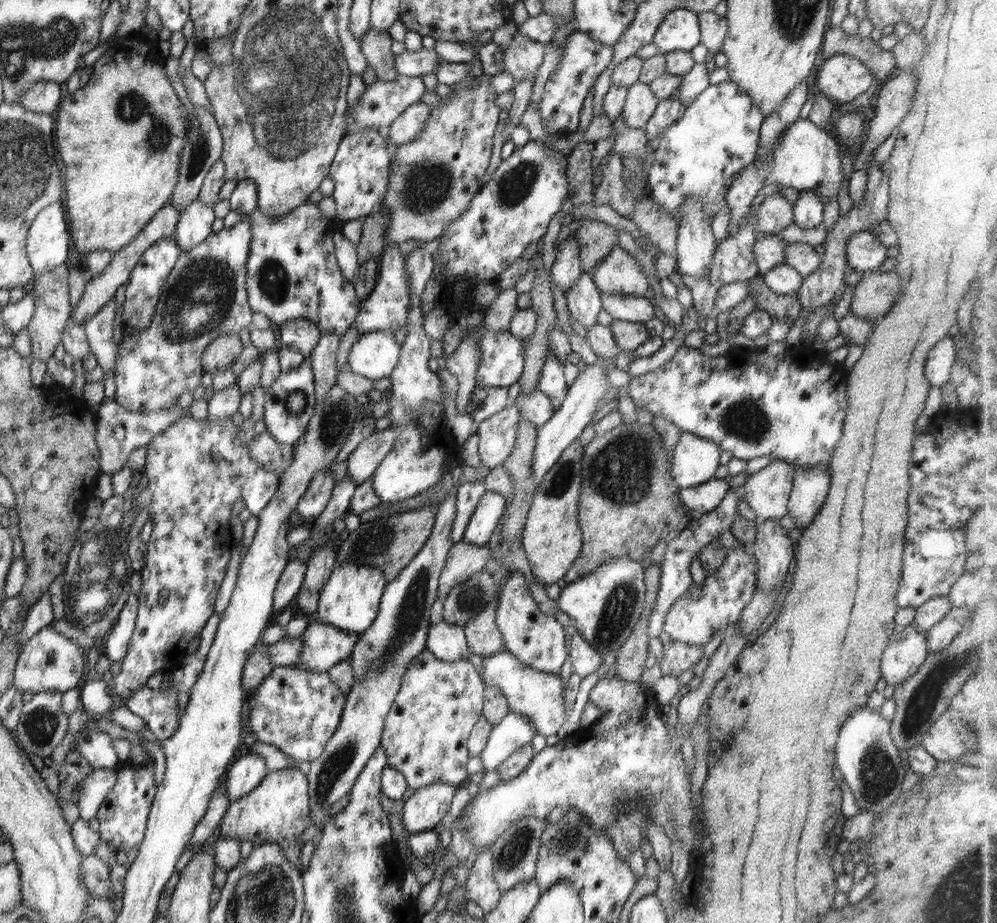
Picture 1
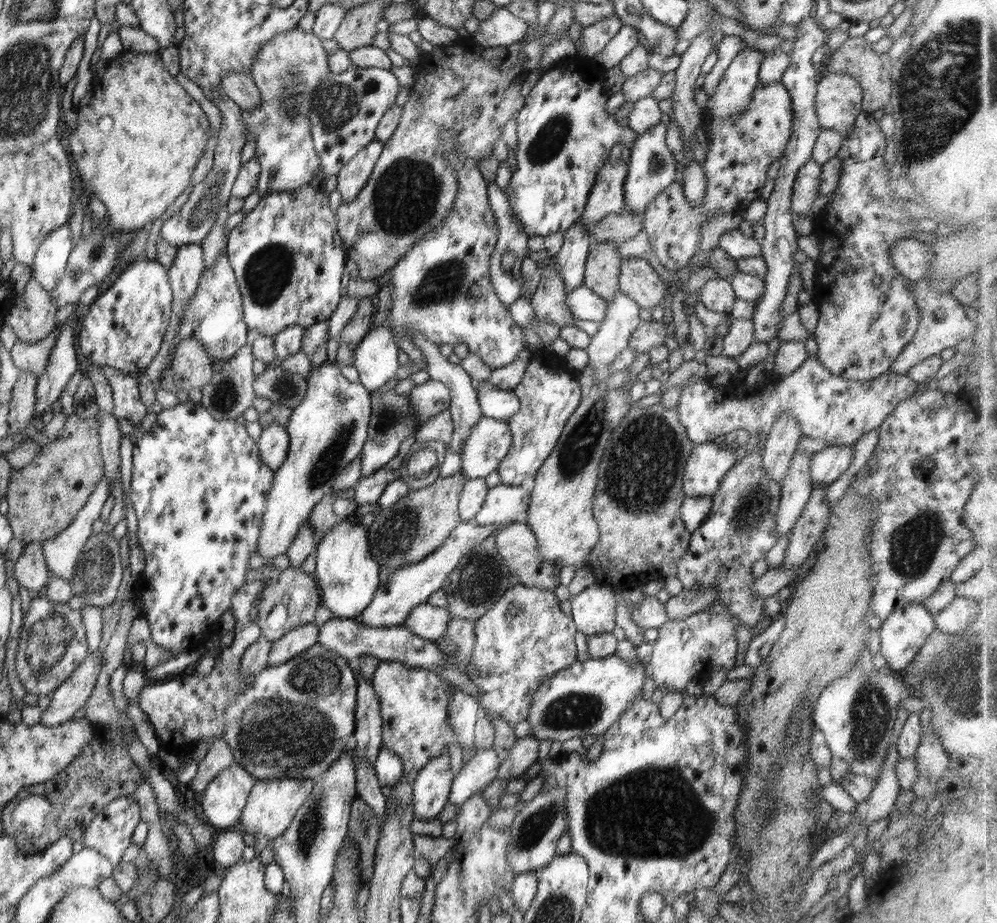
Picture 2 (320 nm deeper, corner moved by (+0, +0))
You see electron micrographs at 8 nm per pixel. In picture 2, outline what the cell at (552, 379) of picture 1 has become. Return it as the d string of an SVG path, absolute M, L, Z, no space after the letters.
M538 354L531 357L520 384L513 393L520 401L520 410L509 419L510 435L513 437L508 454L499 465L501 484L521 486L524 480L536 477L542 464L558 445L566 422L582 400L580 383L572 378L563 357Z

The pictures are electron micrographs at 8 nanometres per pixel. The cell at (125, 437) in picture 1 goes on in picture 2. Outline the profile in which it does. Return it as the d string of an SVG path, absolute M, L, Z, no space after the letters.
M105 477L65 531L55 538L40 542L47 567L53 576L69 582L75 576L81 552L93 534L92 525L100 518L100 510L111 495L111 489L108 477Z

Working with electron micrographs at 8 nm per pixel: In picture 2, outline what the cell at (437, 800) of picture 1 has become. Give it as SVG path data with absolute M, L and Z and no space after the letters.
M448 755L437 756L424 765L411 782L416 819L431 821L437 818L449 801L454 777Z

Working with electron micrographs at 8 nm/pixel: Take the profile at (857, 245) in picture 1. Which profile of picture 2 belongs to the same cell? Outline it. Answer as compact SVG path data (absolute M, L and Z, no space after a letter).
M899 238L891 246L891 261L896 270L909 280L925 278L930 262L931 246L920 240Z

